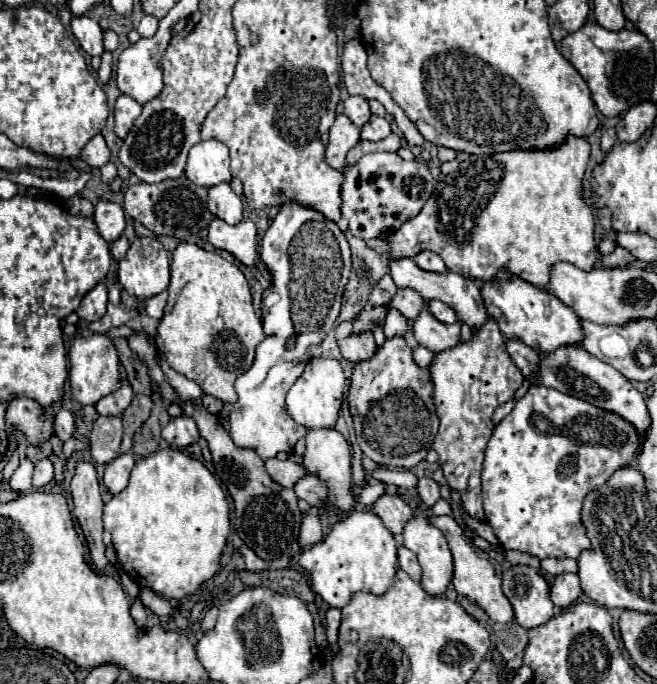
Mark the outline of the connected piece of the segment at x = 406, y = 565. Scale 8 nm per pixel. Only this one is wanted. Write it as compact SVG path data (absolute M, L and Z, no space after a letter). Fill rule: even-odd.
M399 546L397 554L399 554L399 566L411 576L411 580L421 582L421 566L417 562L417 556L411 550L407 550L405 546Z

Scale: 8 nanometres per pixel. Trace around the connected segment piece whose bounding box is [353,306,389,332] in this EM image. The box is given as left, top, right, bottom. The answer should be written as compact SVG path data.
M379 306L379 308L367 308L367 310L363 310L363 312L357 316L355 324L353 324L353 332L371 330L375 322L383 322L387 310L389 310L387 306Z

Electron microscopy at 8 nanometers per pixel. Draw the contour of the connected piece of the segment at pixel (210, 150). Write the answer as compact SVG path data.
M205 140L191 148L185 176L197 186L211 188L221 182L231 182L227 146L217 140Z

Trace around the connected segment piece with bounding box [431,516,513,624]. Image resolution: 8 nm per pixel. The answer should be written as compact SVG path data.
M431 516L431 524L437 526L451 548L453 554L453 586L457 590L457 594L467 596L469 600L473 600L475 604L479 604L495 622L509 622L513 618L513 608L509 604L509 600L505 598L505 594L501 592L501 576L503 576L503 568L497 560L493 560L487 552L483 552L481 548L477 548L461 530L461 526L451 518L451 516Z

